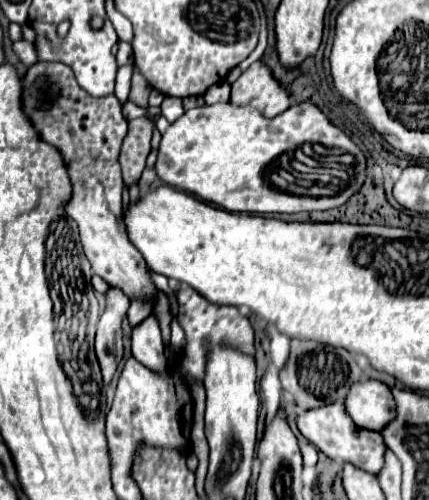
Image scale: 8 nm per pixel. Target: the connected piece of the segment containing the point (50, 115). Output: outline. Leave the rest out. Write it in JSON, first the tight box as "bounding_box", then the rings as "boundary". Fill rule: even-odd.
{"bounding_box":[24,61,158,309],"boundary":[[[38,61],[24,75],[24,111],[32,119],[34,127],[42,135],[42,139],[46,143],[56,145],[64,157],[64,163],[68,167],[68,175],[72,179],[72,199],[66,207],[66,213],[78,223],[84,255],[88,257],[94,273],[98,277],[102,277],[110,287],[116,287],[122,293],[126,293],[126,297],[150,303],[154,309],[156,297],[158,297],[158,287],[154,285],[154,281],[150,277],[150,271],[148,271],[144,257],[128,241],[128,237],[124,233],[124,221],[120,219],[122,217],[120,213],[122,213],[124,181],[122,181],[122,167],[118,163],[118,155],[120,155],[122,141],[128,133],[128,121],[122,115],[122,103],[116,101],[116,95],[108,95],[108,97],[88,95],[84,89],[80,89],[72,69],[64,63]]]}

